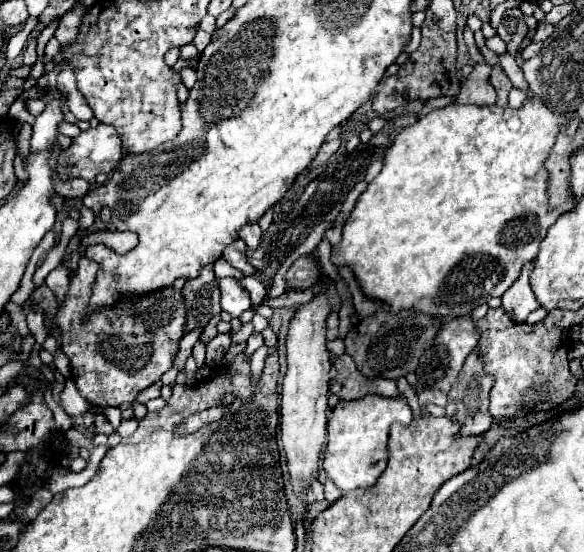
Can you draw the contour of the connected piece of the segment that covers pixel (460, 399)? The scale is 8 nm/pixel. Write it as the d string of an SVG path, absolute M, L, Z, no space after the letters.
M475 348L447 394L447 416L469 416L463 418L461 436L479 436L489 430L493 420L489 414L489 390L493 382L495 378L485 372L483 360Z

